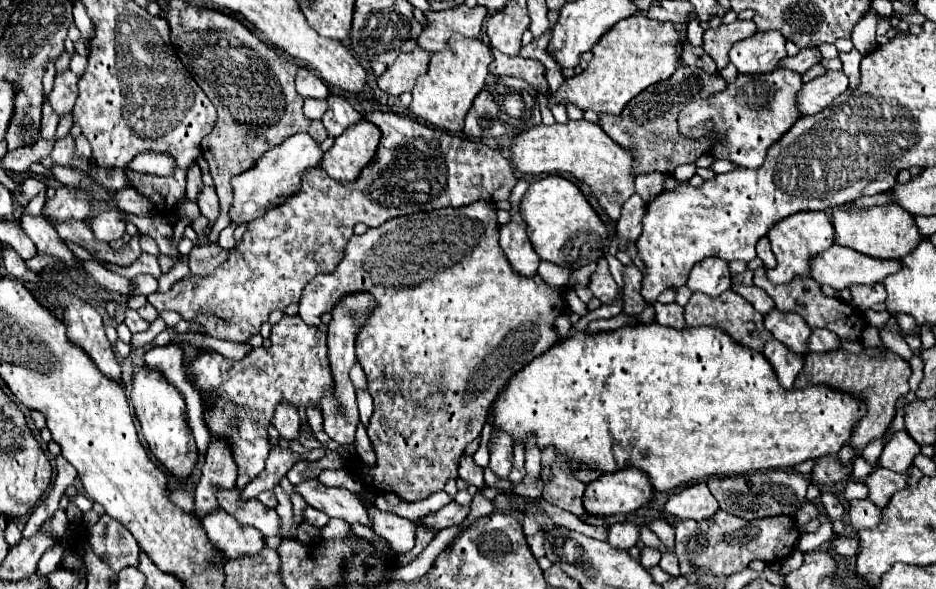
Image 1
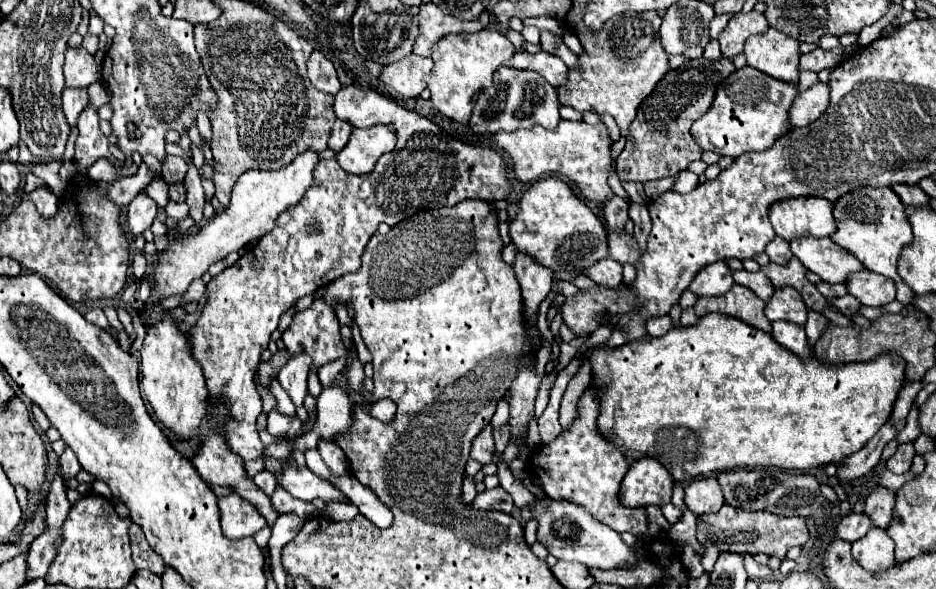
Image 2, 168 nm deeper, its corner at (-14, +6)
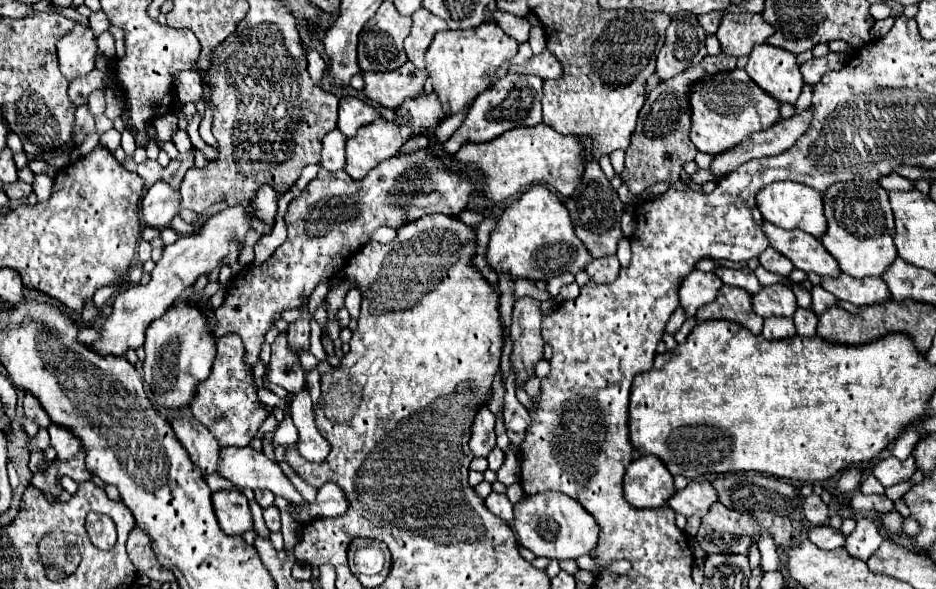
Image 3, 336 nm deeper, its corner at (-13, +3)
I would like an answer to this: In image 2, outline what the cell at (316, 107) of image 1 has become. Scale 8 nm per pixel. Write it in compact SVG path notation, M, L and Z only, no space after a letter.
M344 87L338 91L334 97L334 113L340 119L350 121L355 128L367 128L377 124L394 125L398 133L398 143L396 149L382 155L368 175L348 175L336 159L330 161L318 161L314 169L314 183L312 187L304 193L300 203L296 207L290 207L282 215L278 215L274 229L260 237L258 245L248 249L234 265L226 267L222 273L210 279L206 285L206 303L200 311L200 317L196 325L190 329L190 347L192 347L192 357L198 361L202 367L206 385L208 385L208 399L226 409L226 415L220 415L218 429L220 437L224 437L226 445L236 453L238 457L244 457L244 461L252 459L262 459L264 465L272 465L272 473L276 479L282 479L284 467L288 467L288 459L276 459L266 455L266 445L260 441L258 429L256 429L256 419L262 413L262 399L256 391L254 385L254 371L256 363L260 361L260 351L268 347L272 331L278 327L280 315L292 307L298 299L312 295L320 287L326 287L334 279L346 275L346 273L356 273L360 269L360 257L362 251L376 233L380 221L388 223L390 227L394 223L400 223L408 215L414 215L416 211L426 211L426 209L440 209L440 207L454 207L456 203L464 199L484 199L484 201L498 201L506 199L510 195L510 181L508 181L508 167L504 155L490 147L482 145L468 145L452 135L444 133L436 123L430 119L418 115L416 111L408 111L400 107L394 99L380 95L372 89L364 87Z

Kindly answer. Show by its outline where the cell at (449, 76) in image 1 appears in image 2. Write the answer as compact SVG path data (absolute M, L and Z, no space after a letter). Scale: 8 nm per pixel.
M482 29L478 33L458 33L458 35L446 35L436 47L432 49L432 61L434 67L428 75L428 89L430 89L430 101L432 105L446 117L468 123L472 107L476 103L476 95L484 87L488 87L494 79L494 71L514 55L514 45L510 39L496 31L496 29Z

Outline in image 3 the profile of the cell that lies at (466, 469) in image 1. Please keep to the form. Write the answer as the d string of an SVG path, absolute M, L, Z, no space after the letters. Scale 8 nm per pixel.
M487 402L483 406L479 406L479 412L475 414L475 422L471 426L471 440L469 440L469 446L471 446L471 452L475 456L487 456L493 448L495 448L495 416L493 412L489 410Z

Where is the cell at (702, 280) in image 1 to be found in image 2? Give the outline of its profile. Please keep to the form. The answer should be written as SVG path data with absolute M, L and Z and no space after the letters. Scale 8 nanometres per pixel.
M716 261L708 267L704 267L696 279L690 283L690 291L694 291L696 295L724 295L726 291L730 291L730 287L734 285L734 277L732 277L732 269L728 267L726 261Z

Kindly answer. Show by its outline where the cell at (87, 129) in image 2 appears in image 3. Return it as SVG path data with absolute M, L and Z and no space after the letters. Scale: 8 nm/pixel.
M103 88L89 94L89 110L91 110L91 114L103 114L105 112L105 90Z

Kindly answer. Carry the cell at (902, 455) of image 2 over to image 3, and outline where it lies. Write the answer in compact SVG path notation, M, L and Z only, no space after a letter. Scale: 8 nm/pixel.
M889 456L885 460L881 460L875 468L873 468L873 476L887 488L899 482L905 482L913 476L915 472L915 458L909 456L907 460L897 460L895 456Z

